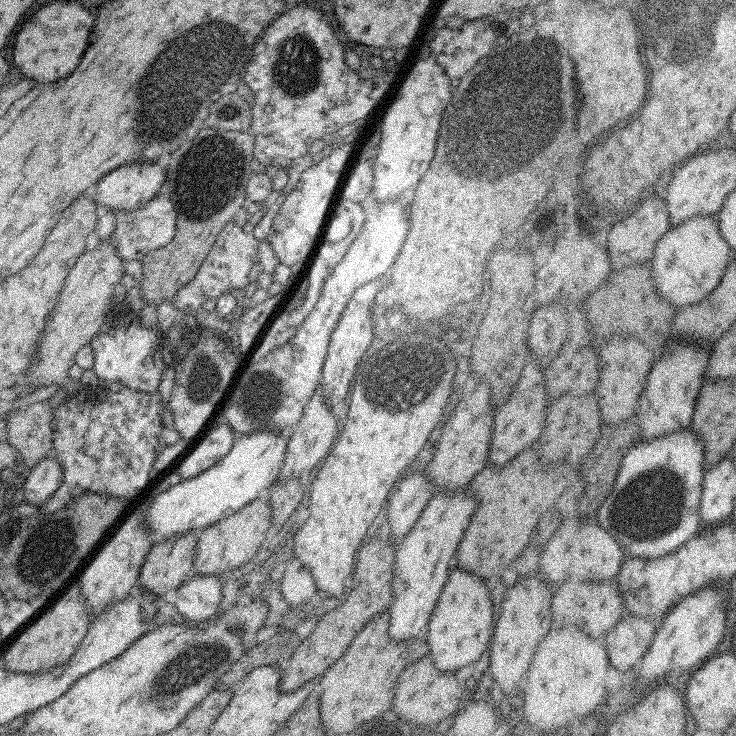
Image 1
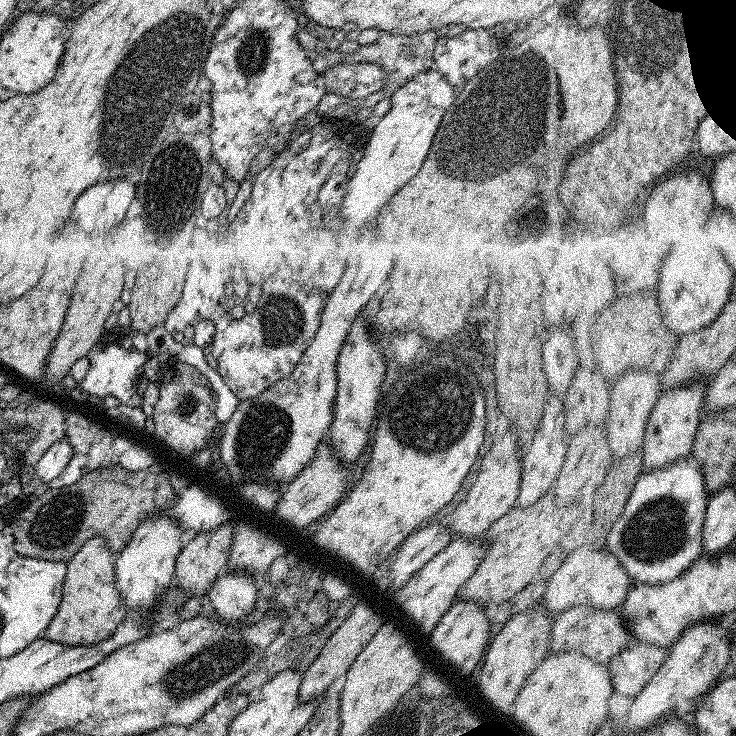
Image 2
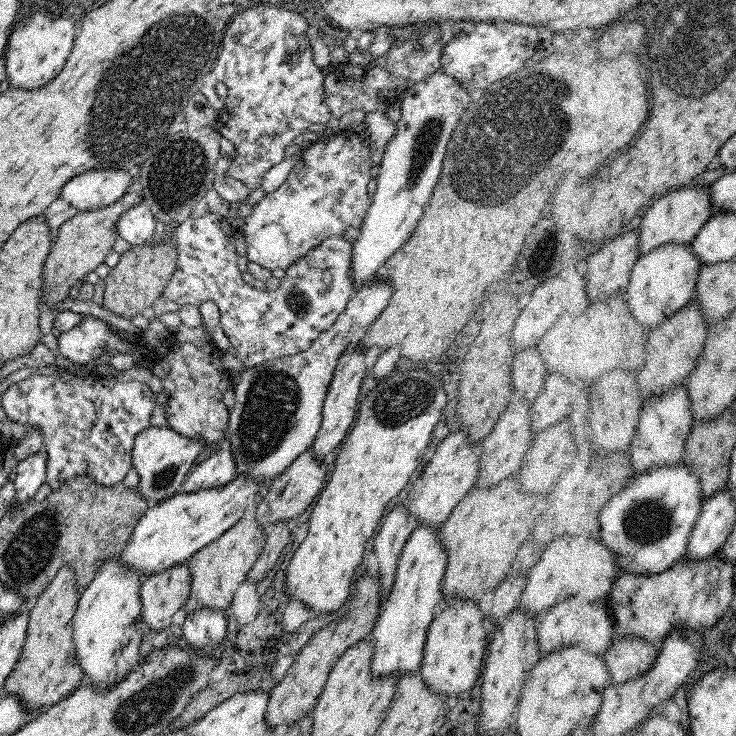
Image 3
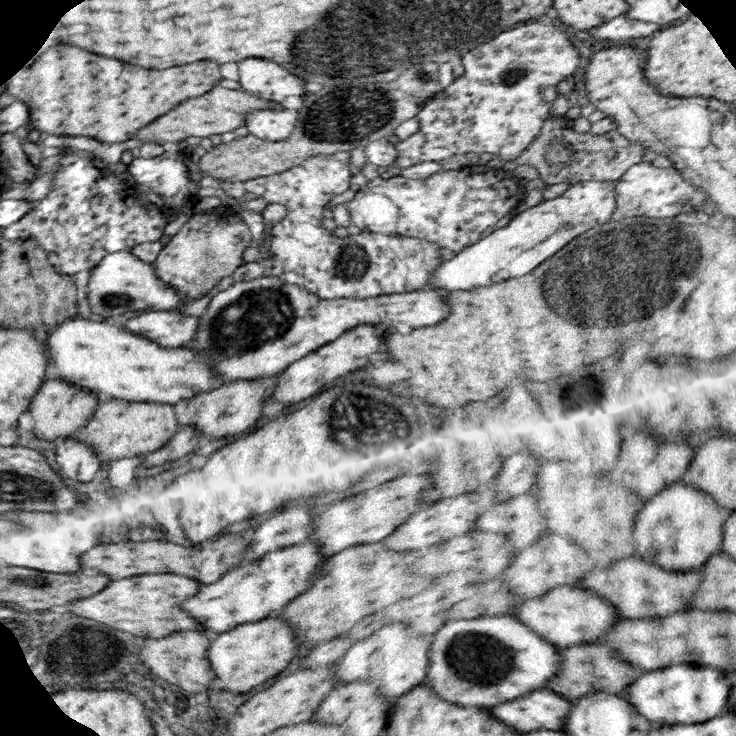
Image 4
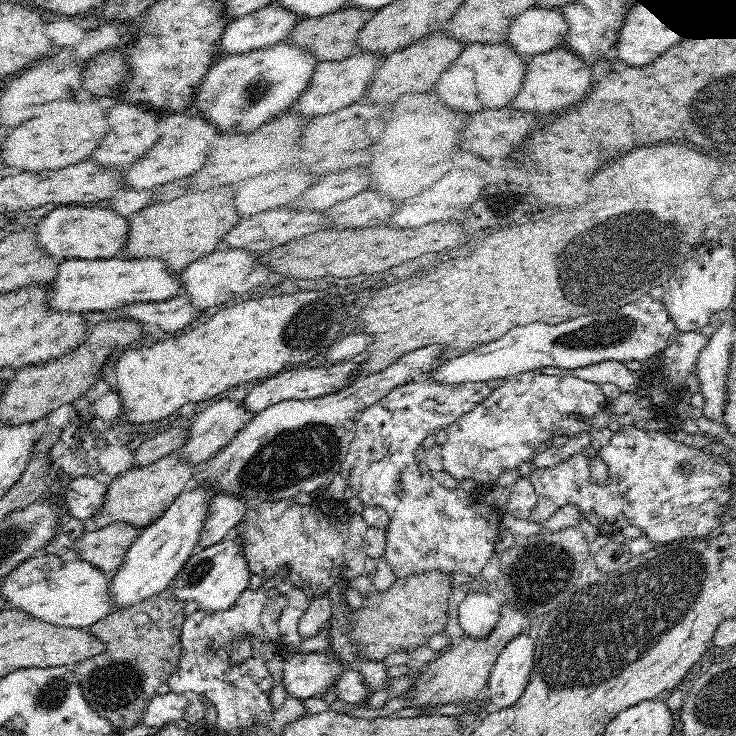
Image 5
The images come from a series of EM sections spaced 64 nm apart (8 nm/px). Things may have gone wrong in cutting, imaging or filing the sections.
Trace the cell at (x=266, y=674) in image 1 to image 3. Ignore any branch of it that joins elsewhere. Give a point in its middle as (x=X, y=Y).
(x=236, y=730)

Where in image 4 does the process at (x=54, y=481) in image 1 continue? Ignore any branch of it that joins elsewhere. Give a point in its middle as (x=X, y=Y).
(x=4, y=213)

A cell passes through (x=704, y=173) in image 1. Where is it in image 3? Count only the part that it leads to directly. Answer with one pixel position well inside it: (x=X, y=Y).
(x=679, y=217)

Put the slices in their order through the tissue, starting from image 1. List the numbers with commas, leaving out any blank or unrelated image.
1, 2, 4, 3, 5

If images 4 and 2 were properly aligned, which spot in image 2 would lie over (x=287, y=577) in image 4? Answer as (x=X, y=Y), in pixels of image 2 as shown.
(x=437, y=584)

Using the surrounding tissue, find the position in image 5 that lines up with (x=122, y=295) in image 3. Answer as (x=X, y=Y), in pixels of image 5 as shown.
(x=395, y=632)

